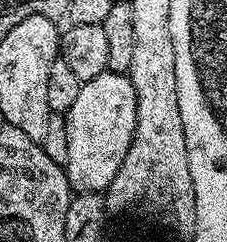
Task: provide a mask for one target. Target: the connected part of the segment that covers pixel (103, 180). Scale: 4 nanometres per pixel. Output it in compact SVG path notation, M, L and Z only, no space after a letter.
M107 70L101 76L93 76L93 80L83 83L81 92L77 92L77 100L73 103L73 108L67 110L65 117L67 120L65 137L69 139L69 160L65 169L72 191L81 194L106 191L113 176L117 176L117 170L121 168L125 154L129 152L129 144L137 128L137 92L130 77L112 70Z

